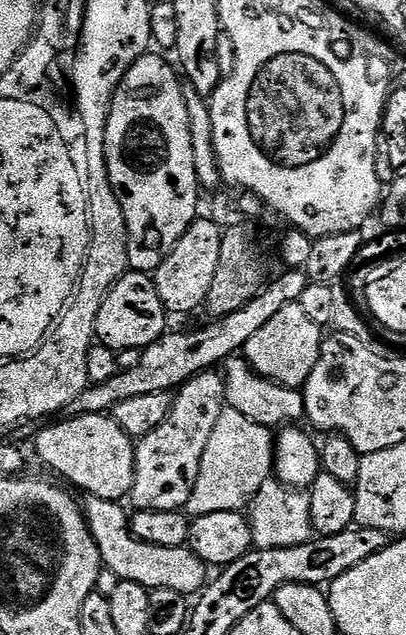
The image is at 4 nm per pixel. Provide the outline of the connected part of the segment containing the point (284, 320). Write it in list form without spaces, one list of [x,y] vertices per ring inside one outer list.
[[[298,302],[289,304],[269,320],[258,330],[242,348],[242,357],[247,359],[251,369],[270,378],[272,382],[279,382],[283,386],[302,388],[309,380],[309,372],[313,372],[313,364],[317,362],[319,349],[323,343],[325,334],[320,326],[309,320],[305,308],[301,308]]]

